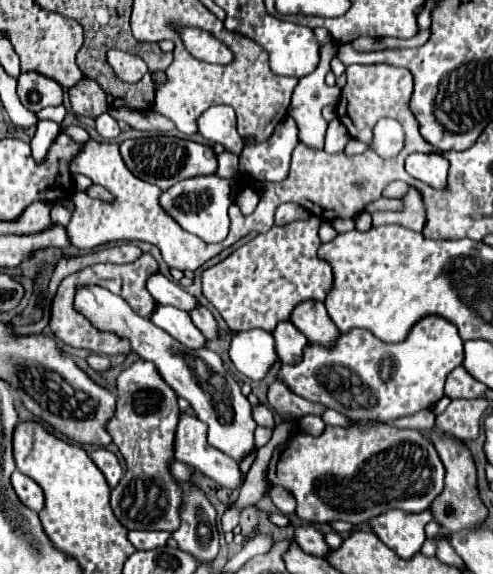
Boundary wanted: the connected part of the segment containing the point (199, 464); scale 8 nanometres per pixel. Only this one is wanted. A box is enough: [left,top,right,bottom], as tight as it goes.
[175,413,243,489]

